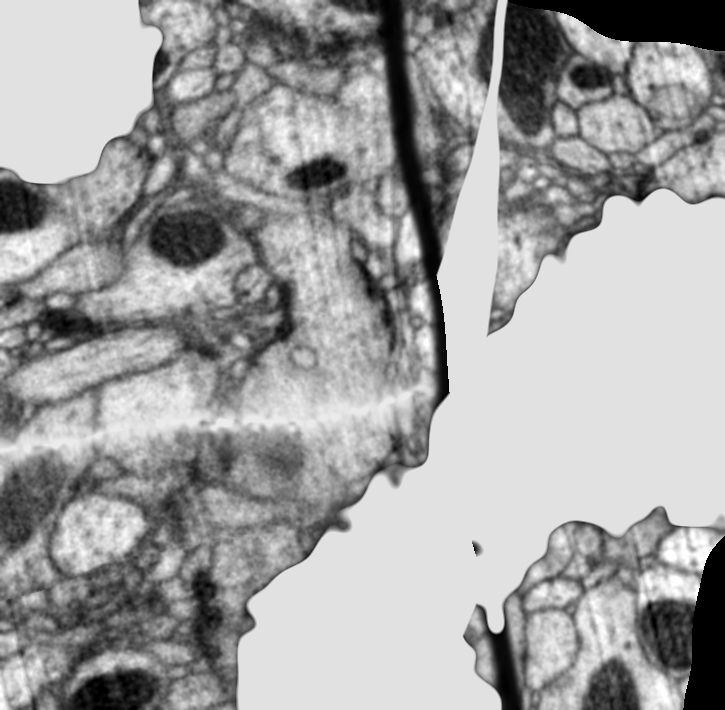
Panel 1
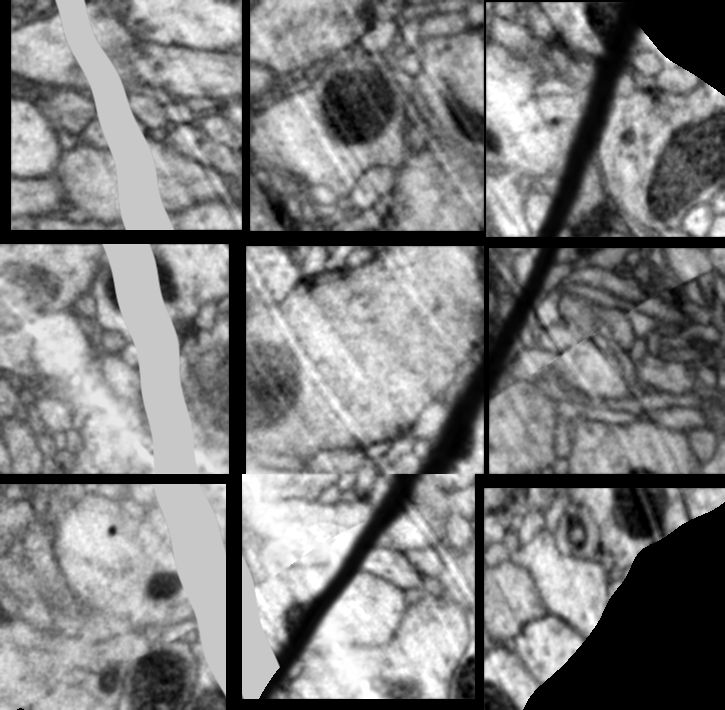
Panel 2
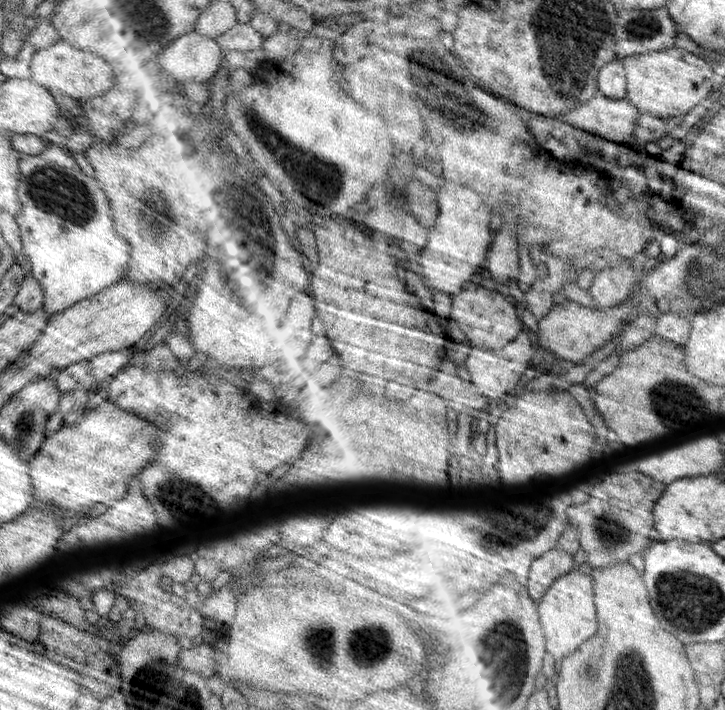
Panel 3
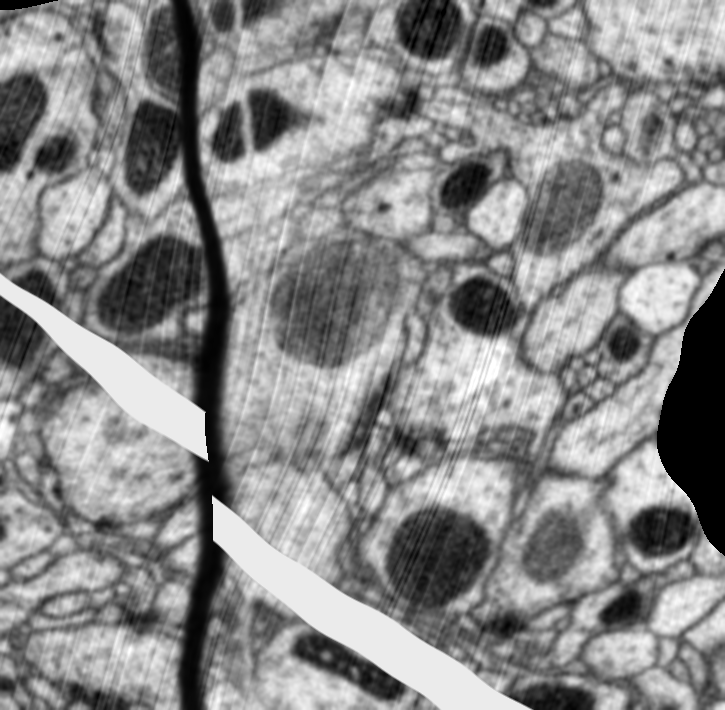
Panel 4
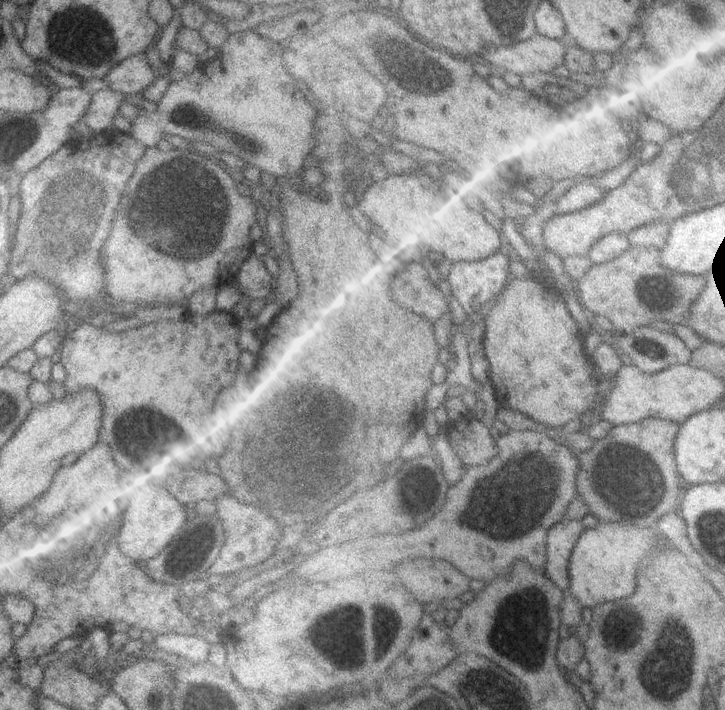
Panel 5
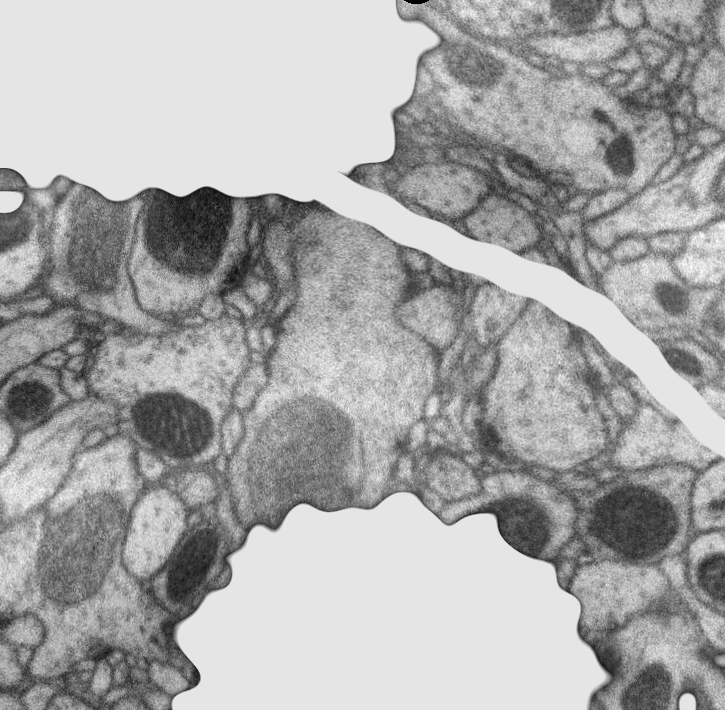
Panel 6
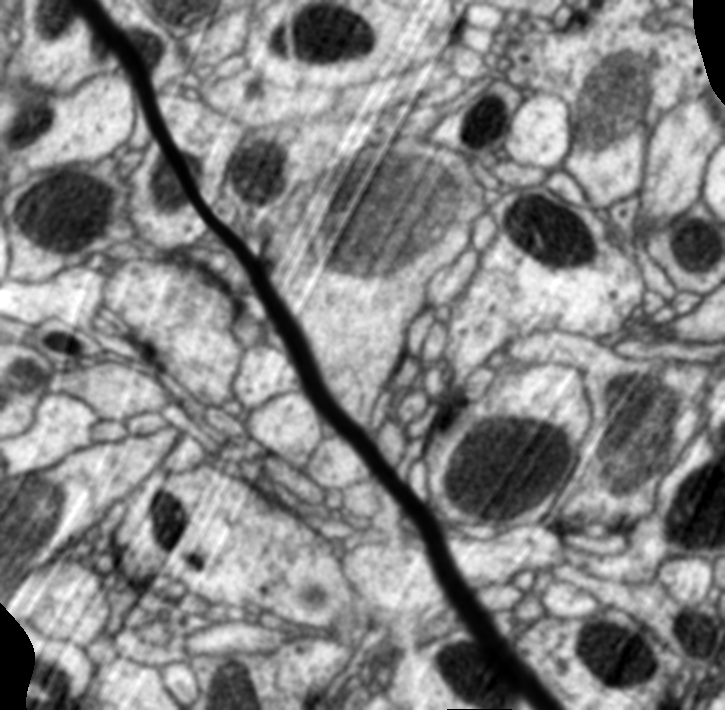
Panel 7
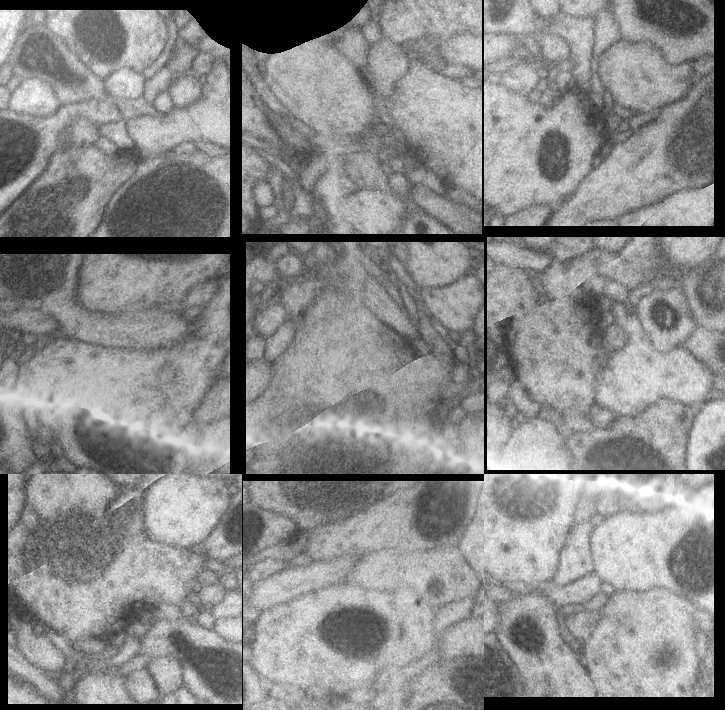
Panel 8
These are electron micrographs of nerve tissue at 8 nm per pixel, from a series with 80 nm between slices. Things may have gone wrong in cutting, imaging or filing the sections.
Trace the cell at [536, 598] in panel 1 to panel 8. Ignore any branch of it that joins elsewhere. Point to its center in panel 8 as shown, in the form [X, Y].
[577, 559]

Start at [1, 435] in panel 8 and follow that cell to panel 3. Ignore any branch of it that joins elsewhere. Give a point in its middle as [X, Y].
[22, 419]

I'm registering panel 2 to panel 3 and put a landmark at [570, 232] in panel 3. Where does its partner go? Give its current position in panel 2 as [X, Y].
[604, 317]

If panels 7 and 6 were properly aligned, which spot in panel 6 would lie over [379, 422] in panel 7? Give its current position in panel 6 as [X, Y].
[290, 278]

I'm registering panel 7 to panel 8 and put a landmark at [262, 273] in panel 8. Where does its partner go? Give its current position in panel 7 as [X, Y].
[439, 396]

